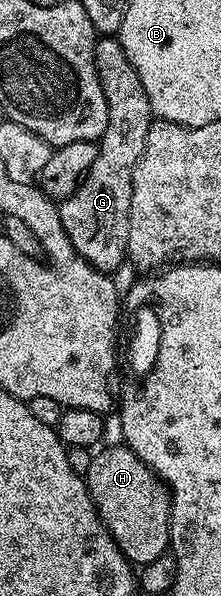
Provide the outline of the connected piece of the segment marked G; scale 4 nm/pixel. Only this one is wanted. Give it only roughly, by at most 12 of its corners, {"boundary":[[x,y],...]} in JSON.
{"boundary":[[116,36],[94,62],[108,121],[94,166],[59,201],[74,250],[125,263],[132,175],[154,122]]}

